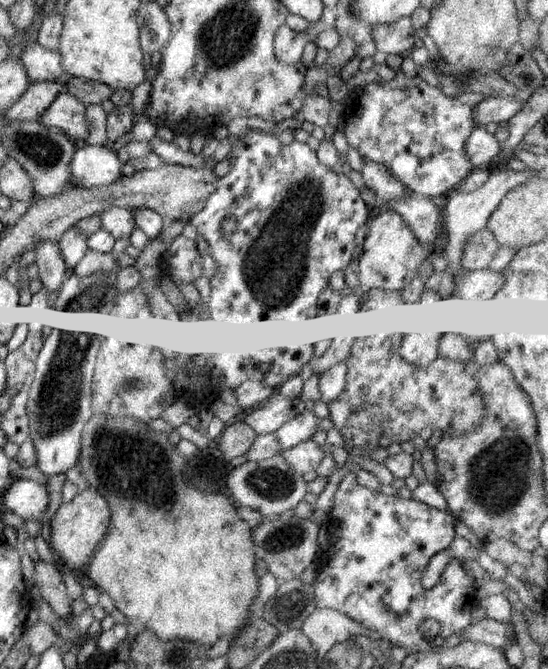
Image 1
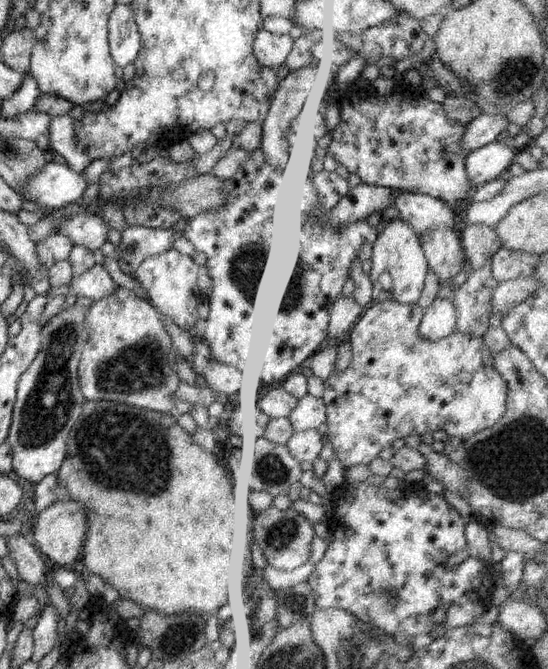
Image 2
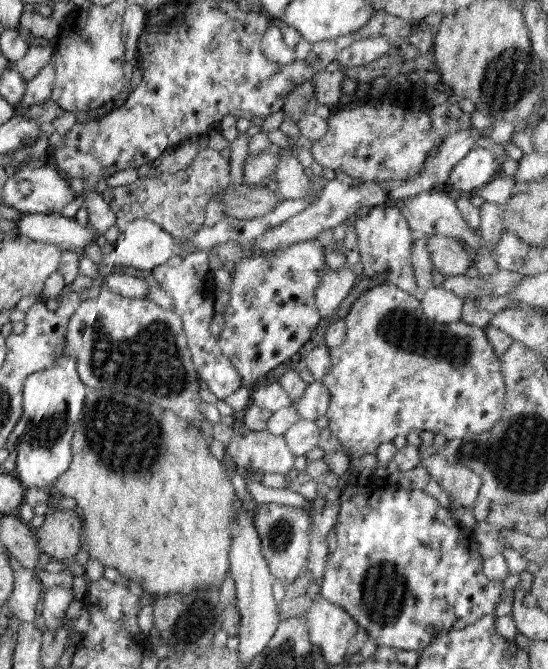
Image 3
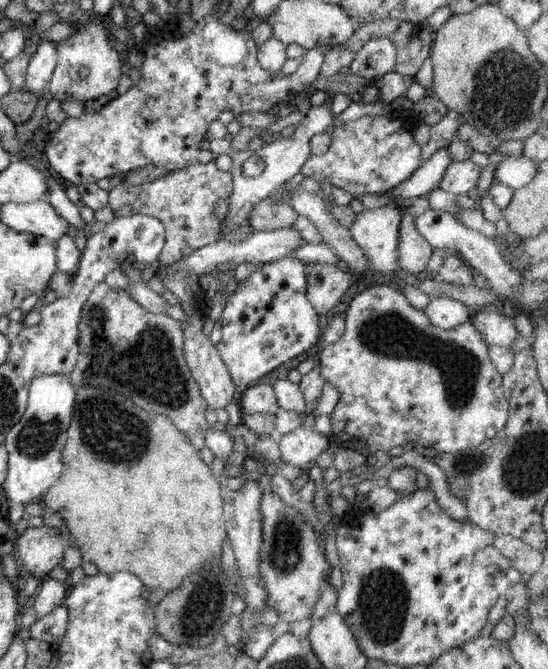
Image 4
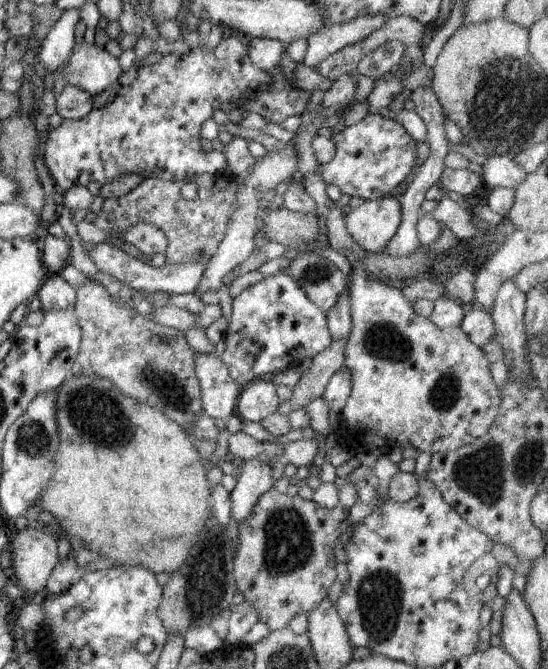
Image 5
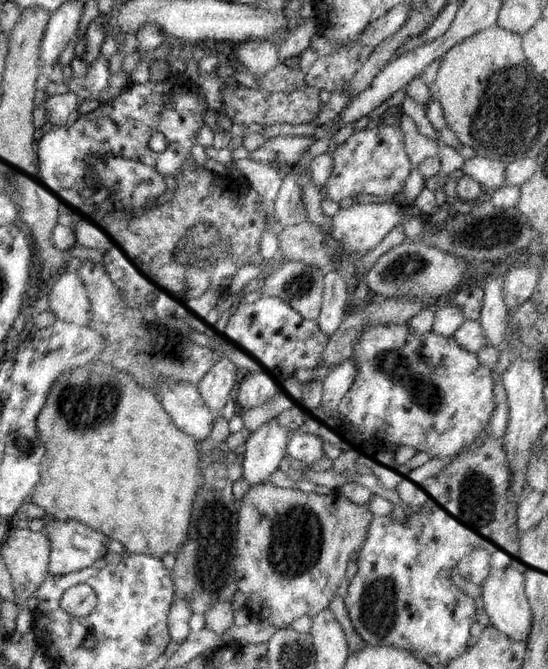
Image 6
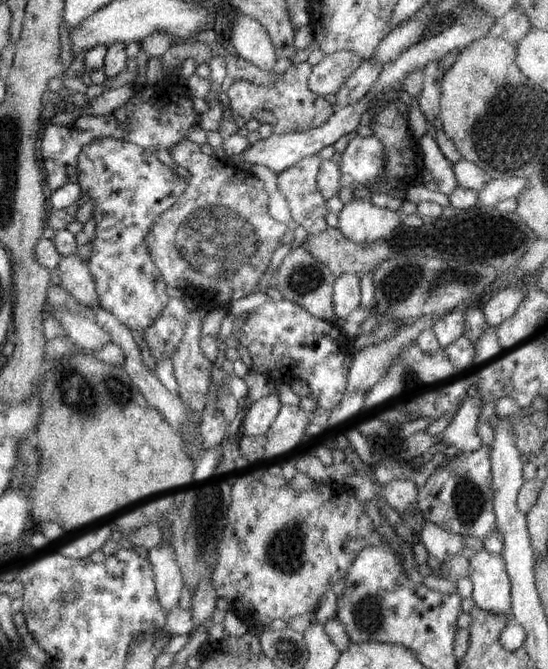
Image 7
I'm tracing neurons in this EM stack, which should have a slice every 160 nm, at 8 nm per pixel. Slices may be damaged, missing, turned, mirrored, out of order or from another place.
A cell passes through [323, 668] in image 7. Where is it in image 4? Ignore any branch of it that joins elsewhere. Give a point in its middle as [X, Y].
[330, 639]

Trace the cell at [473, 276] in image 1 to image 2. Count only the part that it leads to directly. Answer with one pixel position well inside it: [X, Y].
[507, 294]

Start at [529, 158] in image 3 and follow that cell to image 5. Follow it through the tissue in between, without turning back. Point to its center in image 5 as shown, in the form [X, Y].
[498, 172]

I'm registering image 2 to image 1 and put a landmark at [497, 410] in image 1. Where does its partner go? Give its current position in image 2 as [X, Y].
[506, 389]

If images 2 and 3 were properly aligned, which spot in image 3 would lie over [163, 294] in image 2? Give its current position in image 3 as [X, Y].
[175, 292]

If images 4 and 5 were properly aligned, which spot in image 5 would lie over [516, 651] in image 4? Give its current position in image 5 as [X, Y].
[519, 655]

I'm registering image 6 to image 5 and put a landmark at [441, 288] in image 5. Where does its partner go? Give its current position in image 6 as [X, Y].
[442, 293]

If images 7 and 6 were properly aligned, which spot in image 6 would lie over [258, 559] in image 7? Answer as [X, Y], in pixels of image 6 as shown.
[266, 564]

